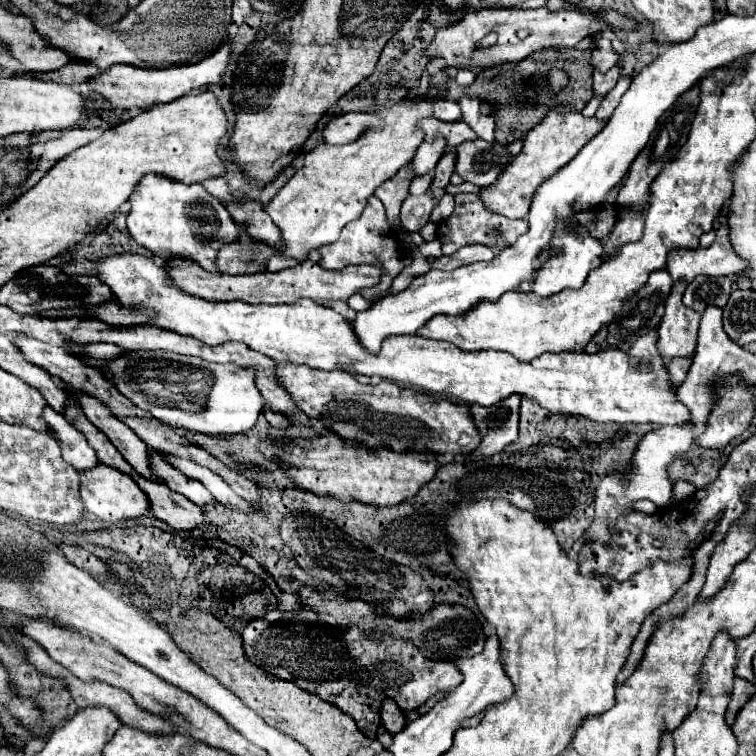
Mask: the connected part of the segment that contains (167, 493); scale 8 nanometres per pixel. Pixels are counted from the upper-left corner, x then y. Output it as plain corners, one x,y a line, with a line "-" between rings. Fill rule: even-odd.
134,477
136,483
146,491
154,517
168,523
174,531
192,531
204,527
204,513
198,505
190,503
184,495
174,493
168,485
152,479

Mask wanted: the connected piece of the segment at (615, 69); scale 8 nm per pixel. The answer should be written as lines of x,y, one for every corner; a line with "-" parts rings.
620,61
616,65
612,65
606,73
594,71
594,95
604,97
610,91
610,87
614,87
618,77
620,77

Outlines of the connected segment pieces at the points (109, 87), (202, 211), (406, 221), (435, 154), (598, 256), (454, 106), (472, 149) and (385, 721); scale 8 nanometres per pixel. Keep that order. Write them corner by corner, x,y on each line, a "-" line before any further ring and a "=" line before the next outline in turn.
224,43
210,57
206,57
198,63
192,63
192,65
190,63
172,65
172,67
164,67
164,69
140,69
140,67
132,67
132,65
118,65
106,73
92,77
90,87
92,87
92,91
106,97
112,103
112,107
116,107
116,109
134,109
134,107
150,109
160,103
172,103
174,99
184,97
190,91
200,91
208,85
220,83
220,79
224,77
226,69
228,69
228,61
230,61
230,43
=
146,175
146,179
142,179
142,187
138,187
138,191
130,197
130,203
132,203
132,209
128,213
128,231
130,231
132,239
136,243
140,243
142,247
146,247
154,257
160,257
162,261
180,257
180,259
198,263
200,267
204,267
210,273
216,273
216,271
220,271
216,265
218,251
222,247
238,241
236,223
230,219
228,211
220,205
220,201
216,201
208,191
204,191
204,187
200,183
184,185
184,183
174,183
170,179
162,179
160,175
=
424,193
418,197
416,195
406,197
402,203
402,213
400,213
402,227
408,231
420,231
428,223
430,213
438,203
440,201
430,193
=
436,139
434,143
430,145
420,145
418,147
418,155
414,155
414,175
424,175
428,171
432,171
438,163
438,159
444,155
444,149
446,149
446,143
444,139
=
580,225
566,231
566,235
558,235
558,239
554,239
554,243
550,243
550,247
552,247
554,255
538,269
536,279
534,279
532,291
540,297
550,297
554,293
560,293
566,287
582,287
582,283
586,281
586,275
594,267
600,267
602,257
604,257
602,245
=
438,99
434,103
434,117
442,119
442,121
454,121
454,119
462,119
462,113
460,113
458,103
452,103
452,101
446,101
446,99
=
464,141
456,147
458,163
456,173
478,187
488,187
496,183
500,173
508,167
512,161
512,155
508,153
508,145
494,141
492,145
478,145
478,141
=
384,699
380,705
380,723
394,735
402,729
402,725
406,725
404,711
392,699

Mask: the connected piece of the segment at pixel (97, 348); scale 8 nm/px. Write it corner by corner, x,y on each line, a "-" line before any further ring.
90,343
86,347
88,355
94,357
94,359
114,359
114,357
120,357
120,353
124,353
126,349
118,347
118,345
110,345
110,343

